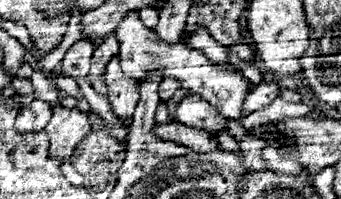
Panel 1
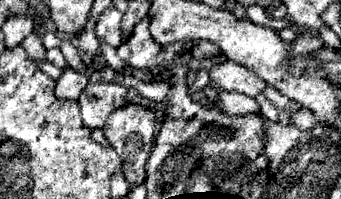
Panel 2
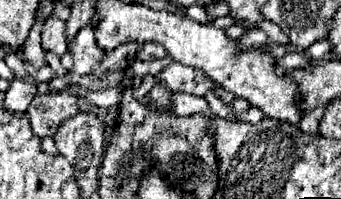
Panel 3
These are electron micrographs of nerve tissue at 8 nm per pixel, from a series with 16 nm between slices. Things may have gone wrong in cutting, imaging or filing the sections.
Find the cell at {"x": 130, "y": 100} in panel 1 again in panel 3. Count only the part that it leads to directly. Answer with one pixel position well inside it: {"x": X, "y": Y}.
{"x": 86, "y": 54}

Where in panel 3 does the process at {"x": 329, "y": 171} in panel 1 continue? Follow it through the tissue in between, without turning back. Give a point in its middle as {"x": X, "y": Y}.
{"x": 309, "y": 124}

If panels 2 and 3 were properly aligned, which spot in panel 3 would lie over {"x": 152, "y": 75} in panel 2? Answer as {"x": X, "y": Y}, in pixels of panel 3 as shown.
{"x": 99, "y": 80}

